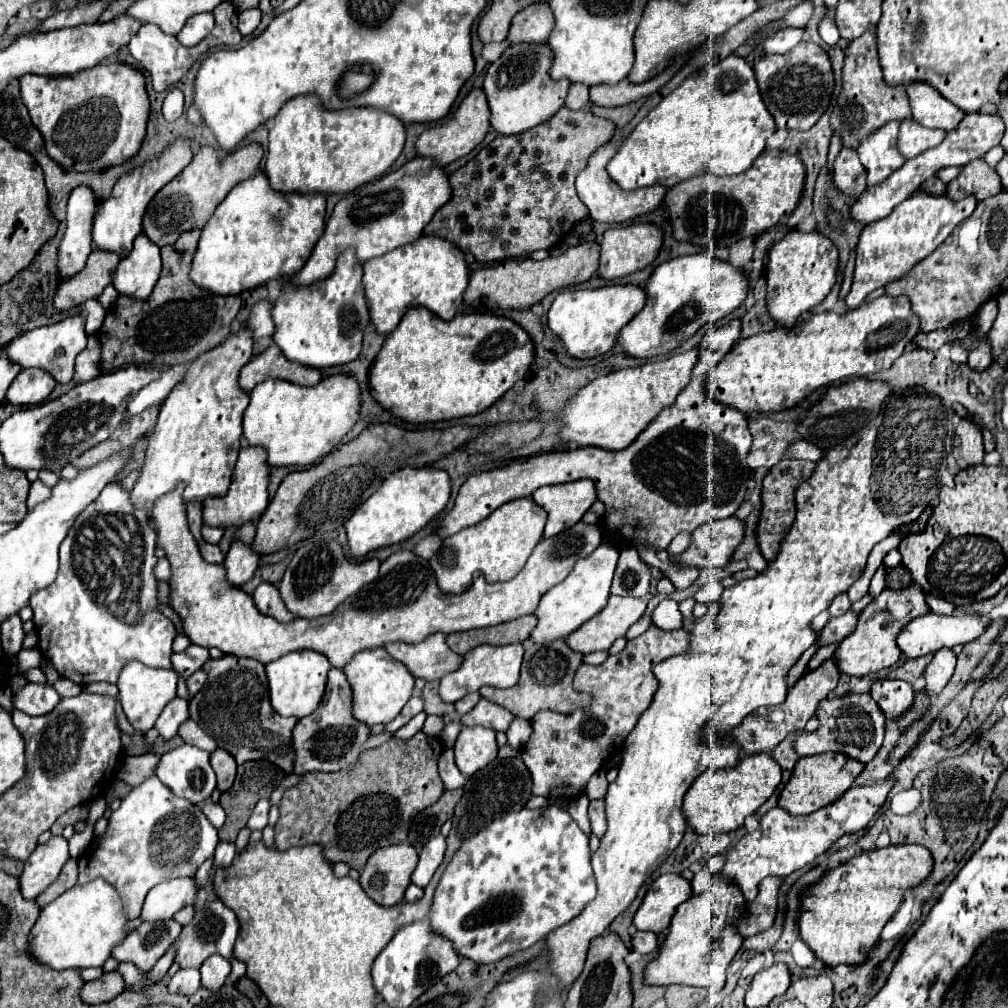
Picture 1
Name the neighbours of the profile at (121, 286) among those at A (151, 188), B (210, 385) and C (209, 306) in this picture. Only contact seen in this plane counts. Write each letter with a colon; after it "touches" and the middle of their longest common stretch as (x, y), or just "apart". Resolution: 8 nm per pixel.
A: touches (132, 245)
B: apart
C: touches (154, 284)

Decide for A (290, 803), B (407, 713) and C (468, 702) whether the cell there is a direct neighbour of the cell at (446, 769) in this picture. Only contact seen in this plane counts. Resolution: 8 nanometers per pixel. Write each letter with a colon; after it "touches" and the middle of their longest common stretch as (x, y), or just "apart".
A: touches (438, 770)
B: apart
C: apart

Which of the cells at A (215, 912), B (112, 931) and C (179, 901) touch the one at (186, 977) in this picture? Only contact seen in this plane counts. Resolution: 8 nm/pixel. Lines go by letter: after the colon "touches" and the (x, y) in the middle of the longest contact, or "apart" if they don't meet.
A: touches (190, 967)
B: apart
C: apart

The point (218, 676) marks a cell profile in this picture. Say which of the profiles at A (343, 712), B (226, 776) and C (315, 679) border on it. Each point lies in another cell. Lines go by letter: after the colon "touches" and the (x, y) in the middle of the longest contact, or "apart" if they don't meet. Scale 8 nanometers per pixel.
A: touches (292, 746)
B: touches (229, 753)
C: touches (269, 698)

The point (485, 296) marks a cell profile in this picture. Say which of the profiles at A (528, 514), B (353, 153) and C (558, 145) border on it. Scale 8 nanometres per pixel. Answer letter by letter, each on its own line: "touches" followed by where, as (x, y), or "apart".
A: apart
B: apart
C: touches (513, 257)

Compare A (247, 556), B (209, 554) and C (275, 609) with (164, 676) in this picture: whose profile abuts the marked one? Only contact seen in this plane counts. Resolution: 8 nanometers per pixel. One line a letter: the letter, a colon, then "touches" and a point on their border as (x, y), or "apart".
A: apart
B: apart
C: apart

